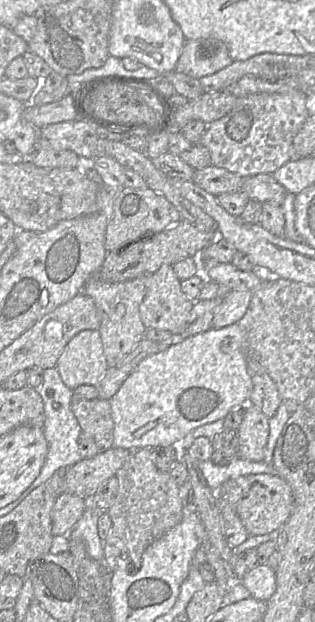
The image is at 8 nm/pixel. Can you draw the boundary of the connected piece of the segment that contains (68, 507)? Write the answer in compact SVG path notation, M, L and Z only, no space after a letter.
M71 493L60 494L51 511L53 536L68 534L82 517L84 509L85 499Z

